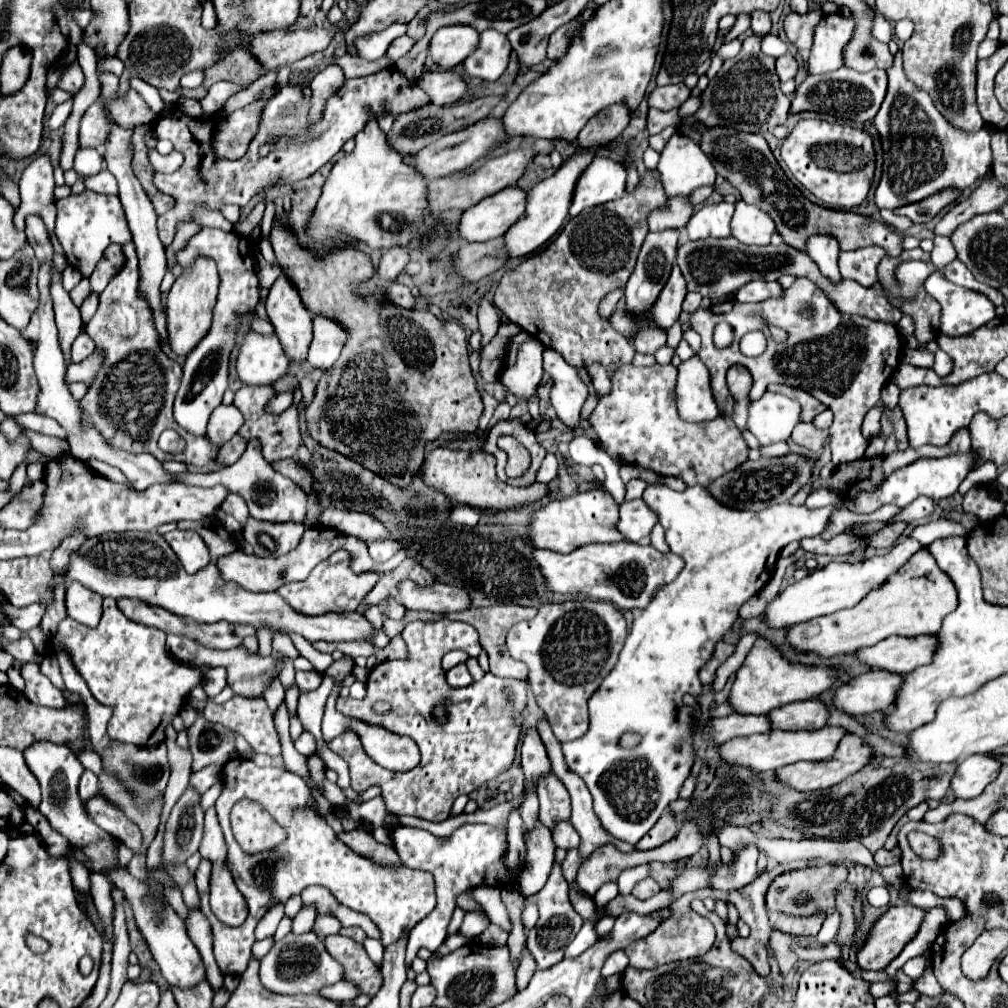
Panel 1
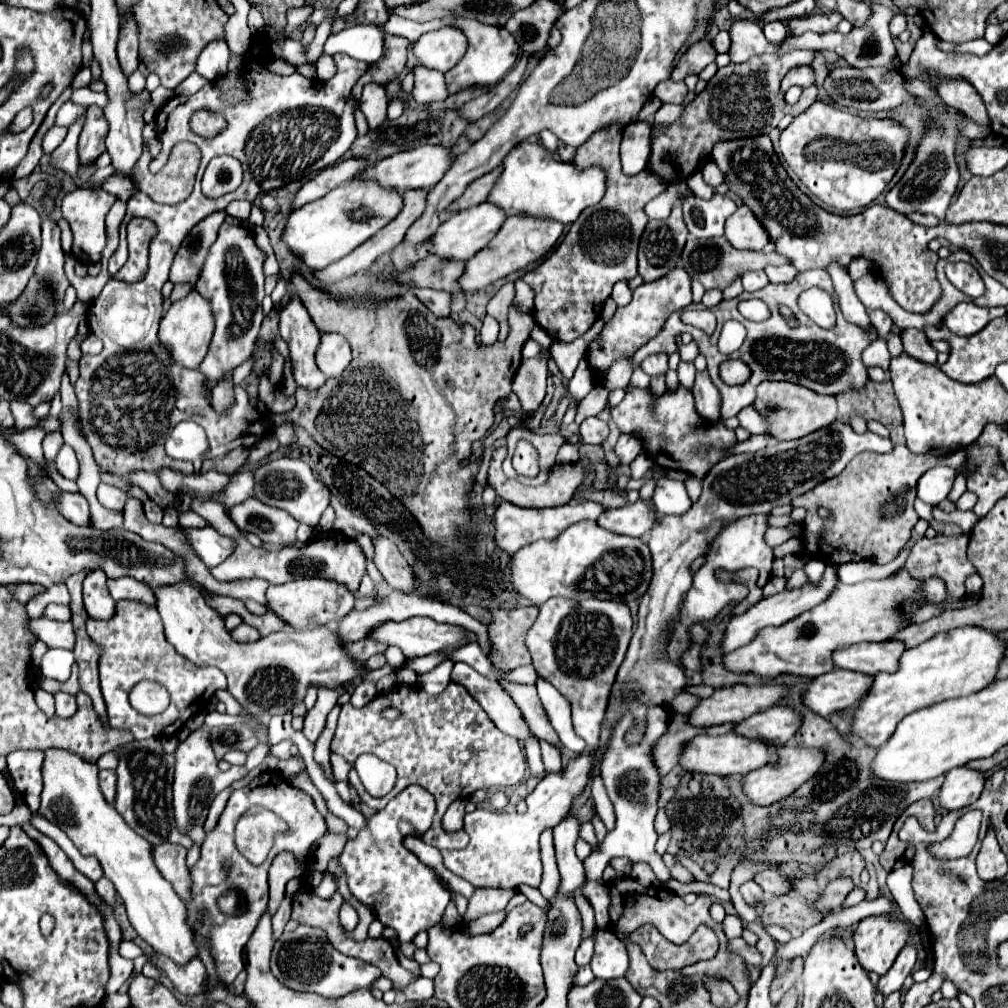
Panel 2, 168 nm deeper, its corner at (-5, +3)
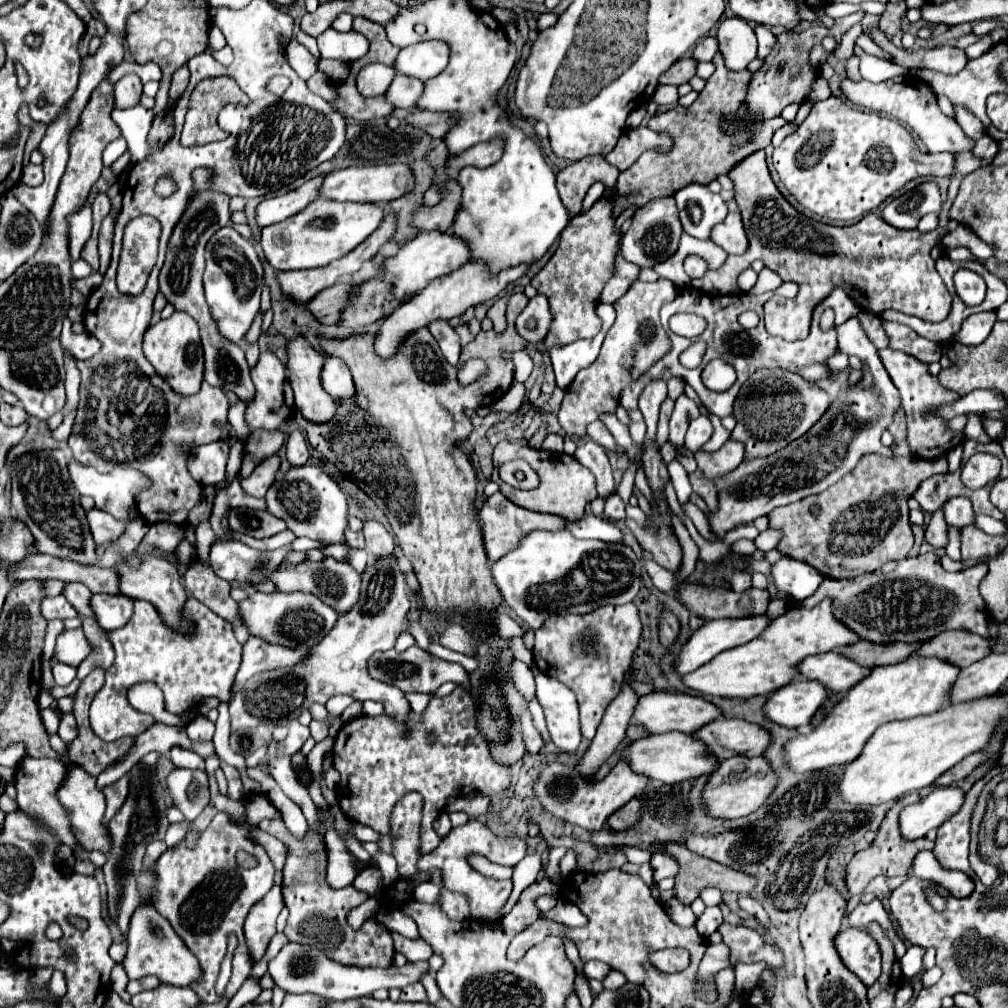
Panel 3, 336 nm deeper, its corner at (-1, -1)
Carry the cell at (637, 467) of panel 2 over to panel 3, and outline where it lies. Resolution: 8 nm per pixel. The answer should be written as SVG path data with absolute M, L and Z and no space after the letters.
M639 410L628 411L631 423L628 426L628 431L633 440L638 444L642 444L646 436L646 424L644 417Z

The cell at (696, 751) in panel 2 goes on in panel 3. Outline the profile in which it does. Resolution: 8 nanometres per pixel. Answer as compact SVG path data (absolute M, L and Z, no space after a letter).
M662 733L636 739L622 749L620 759L626 761L634 773L640 773L648 779L656 779L668 785L682 783L684 779L694 779L698 775L706 775L708 771L712 771L712 767L718 765L718 761L704 751L702 743L700 745L694 743L694 739L690 739L690 735L684 733Z

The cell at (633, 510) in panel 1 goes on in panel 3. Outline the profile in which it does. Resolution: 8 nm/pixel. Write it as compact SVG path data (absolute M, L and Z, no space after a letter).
M586 515L578 521L566 521L566 529L576 535L576 539L600 539L606 543L622 539L620 529L610 519L596 515Z

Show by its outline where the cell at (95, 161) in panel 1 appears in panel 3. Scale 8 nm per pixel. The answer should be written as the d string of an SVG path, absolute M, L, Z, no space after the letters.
M124 137L112 141L112 143L104 149L104 167L110 167L126 149L128 149L128 145L126 145L126 139L124 139Z

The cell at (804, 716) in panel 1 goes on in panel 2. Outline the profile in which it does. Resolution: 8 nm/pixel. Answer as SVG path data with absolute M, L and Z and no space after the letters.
M776 705L740 721L736 733L748 739L762 739L768 745L784 745L798 733L800 725L802 717L798 711Z

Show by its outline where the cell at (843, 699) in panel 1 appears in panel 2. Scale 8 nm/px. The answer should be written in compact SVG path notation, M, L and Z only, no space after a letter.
M834 669L826 675L816 677L810 683L808 693L804 695L804 703L814 713L830 717L836 711L858 705L864 699L864 695L868 695L872 683L872 675Z

